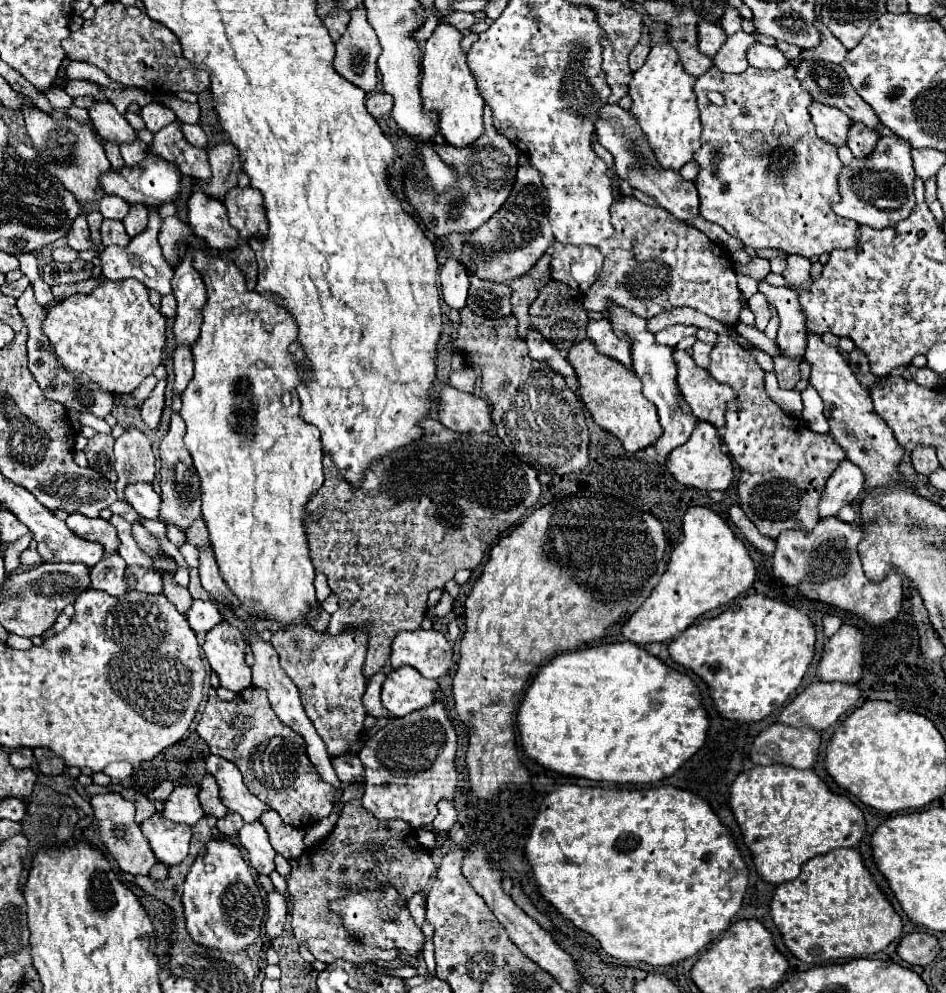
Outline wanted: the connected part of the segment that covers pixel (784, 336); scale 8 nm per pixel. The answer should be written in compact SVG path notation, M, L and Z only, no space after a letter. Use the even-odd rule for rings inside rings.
M760 281L758 291L762 291L768 303L778 311L780 327L778 327L778 347L788 357L804 357L806 341L808 341L808 327L804 309L798 301L798 293L788 287L774 287L766 281Z

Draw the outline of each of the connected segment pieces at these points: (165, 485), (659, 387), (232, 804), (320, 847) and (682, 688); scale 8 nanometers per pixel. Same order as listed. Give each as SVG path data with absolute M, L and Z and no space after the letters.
M174 411L170 429L160 443L160 459L162 459L162 469L160 469L160 475L162 475L162 481L160 481L160 485L162 485L160 521L174 523L182 531L186 531L190 527L190 523L200 517L200 479L198 479L198 473L192 465L192 459L190 459L190 455L188 455L188 451L182 443L184 429L186 429L184 419L180 417L178 411Z
M608 305L610 311L610 321L614 325L614 331L626 333L628 337L632 337L632 361L634 361L634 373L640 377L644 389L644 397L650 399L656 409L658 409L658 417L660 417L660 425L664 429L664 435L656 441L656 449L660 455L668 457L668 453L680 445L684 445L688 441L688 437L692 435L692 429L696 425L696 419L692 415L682 413L678 401L676 401L676 389L674 389L674 379L676 379L676 361L672 361L672 349L662 347L654 341L654 335L646 331L646 319L636 317L634 313L616 307L616 305Z
M210 755L206 759L206 771L216 777L220 785L220 799L228 807L228 811L240 813L246 823L260 819L260 815L270 809L266 803L262 803L256 795L248 791L242 781L242 773L228 759Z
M360 801L346 803L332 833L314 847L304 849L296 861L290 861L290 867L292 871L286 877L286 883L294 939L298 945L306 945L308 951L322 963L334 963L336 959L354 963L396 959L400 949L386 951L360 945L360 941L344 929L344 923L328 909L328 905L354 891L380 891L384 887L394 887L408 905L416 893L422 893L428 887L430 877L436 871L432 855L416 841L416 831L406 821L390 819L380 823L362 807Z
M622 641L622 643L604 643L592 649L580 649L580 651L570 651L570 653L560 653L556 655L550 663L546 663L536 679L532 681L530 689L526 691L526 697L520 705L518 711L518 729L520 729L520 739L526 755L534 761L538 761L542 767L550 771L558 771L564 775L572 777L586 777L594 781L608 781L608 783L658 783L670 775L674 775L684 761L688 761L700 745L704 745L704 737L708 735L710 727L710 717L706 709L702 707L702 695L696 685L688 675L676 671L674 667L666 665L662 659L650 655L644 647L632 643L632 641Z

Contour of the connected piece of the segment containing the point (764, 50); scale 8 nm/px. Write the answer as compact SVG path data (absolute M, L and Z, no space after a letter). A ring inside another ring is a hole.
M754 45L748 51L748 63L758 69L772 69L772 71L788 67L788 59L784 57L784 53L780 53L780 49L776 47L766 45Z

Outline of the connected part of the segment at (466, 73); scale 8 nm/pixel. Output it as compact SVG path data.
M444 19L438 21L432 37L424 45L422 59L422 85L420 91L424 95L424 109L434 109L440 113L440 133L454 147L464 147L474 143L484 127L482 127L482 109L484 99L478 93L476 79L468 69L468 57L462 49L462 33L448 25Z

